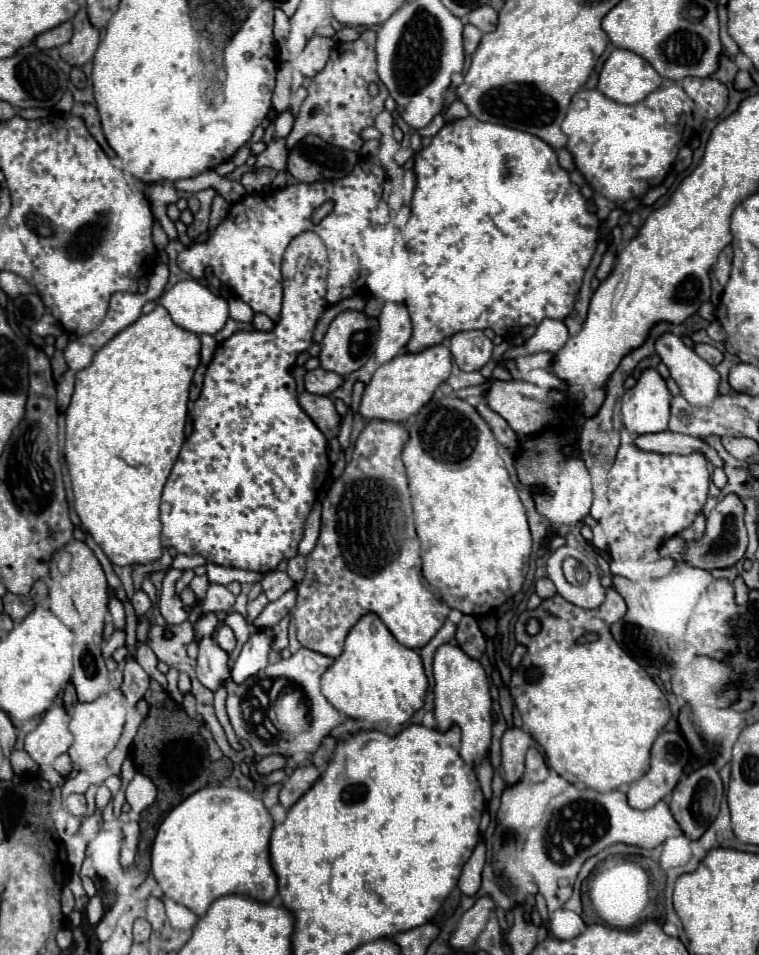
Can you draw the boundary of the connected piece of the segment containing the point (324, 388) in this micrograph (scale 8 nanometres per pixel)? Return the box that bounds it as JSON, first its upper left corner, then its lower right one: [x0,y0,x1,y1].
[306,368,344,394]

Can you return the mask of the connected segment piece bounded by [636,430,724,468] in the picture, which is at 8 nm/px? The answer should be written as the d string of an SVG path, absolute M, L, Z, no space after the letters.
M658 432L658 434L642 434L636 438L636 446L646 452L658 452L658 454L692 454L702 452L716 468L724 468L724 460L718 456L718 452L708 446L704 440L676 434L676 432Z

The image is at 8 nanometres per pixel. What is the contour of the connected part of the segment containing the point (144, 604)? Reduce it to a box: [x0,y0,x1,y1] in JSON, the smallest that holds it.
[132,590,150,616]

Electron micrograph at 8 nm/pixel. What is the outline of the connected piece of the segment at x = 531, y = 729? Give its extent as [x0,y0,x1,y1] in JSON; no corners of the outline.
[496,588,670,843]

